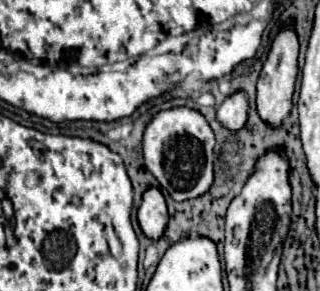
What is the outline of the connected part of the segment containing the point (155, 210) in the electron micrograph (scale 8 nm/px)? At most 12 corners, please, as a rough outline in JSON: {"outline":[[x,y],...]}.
{"outline":[[157,188],[143,194],[139,206],[141,230],[159,240],[167,228],[165,198]]}

